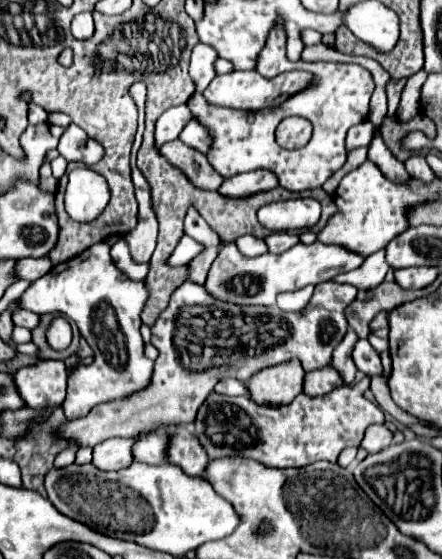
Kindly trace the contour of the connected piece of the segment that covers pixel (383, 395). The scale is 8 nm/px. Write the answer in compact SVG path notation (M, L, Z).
M370 376L370 390L372 390L372 394L374 394L378 406L380 406L384 412L388 412L392 418L396 418L400 424L408 426L408 424L416 424L416 422L418 422L418 420L412 418L410 414L406 416L406 412L400 410L400 408L394 404L394 400L390 398L390 390L388 390L386 378L382 378L382 376Z

